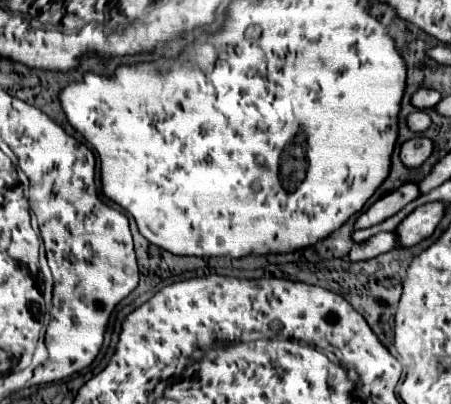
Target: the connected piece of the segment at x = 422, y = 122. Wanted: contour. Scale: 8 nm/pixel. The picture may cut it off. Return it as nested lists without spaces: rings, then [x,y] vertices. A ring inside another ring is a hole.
[[[423,110],[411,112],[407,116],[407,126],[409,126],[411,132],[425,132],[429,128],[429,124],[431,124],[431,120],[429,120],[429,116]]]

